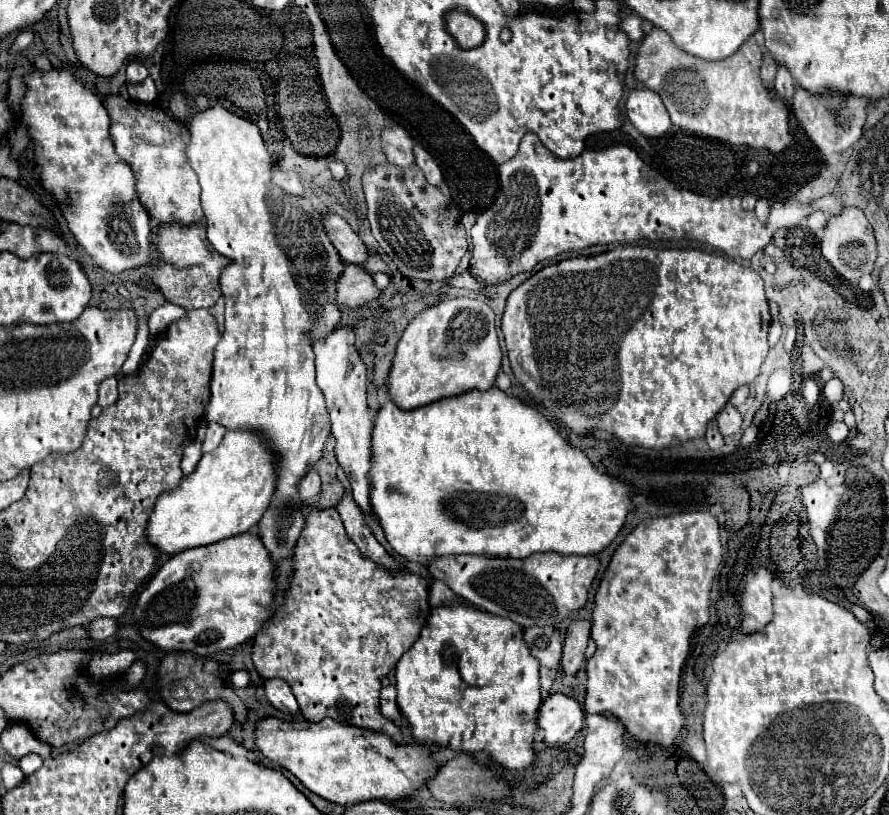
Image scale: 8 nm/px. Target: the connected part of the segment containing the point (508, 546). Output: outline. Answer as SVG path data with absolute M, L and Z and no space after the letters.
M492 386L490 390L468 390L468 392L464 392L464 394L460 394L460 396L456 396L456 398L442 398L440 402L436 402L436 404L428 404L428 406L420 406L420 408L416 408L416 410L400 410L392 400L388 400L380 410L378 410L378 416L376 416L376 422L374 422L374 428L372 428L372 448L370 448L370 472L368 472L368 480L370 480L370 508L372 508L372 514L376 516L376 520L378 520L378 524L380 524L380 528L384 530L384 536L386 536L386 540L388 540L388 544L390 544L390 548L396 552L396 554L400 554L400 556L404 556L406 560L410 560L410 562L418 562L418 564L422 564L422 566L428 566L428 560L432 560L432 558L442 558L442 556L458 556L458 554L480 554L480 556L504 556L504 558L526 558L526 556L530 556L530 554L536 554L536 552L558 552L558 554L598 554L598 552L602 552L614 538L616 538L616 534L620 532L620 528L624 526L624 520L626 520L626 516L628 516L628 512L632 510L632 502L630 502L630 496L634 494L634 490L630 488L630 486L626 486L626 484L622 484L622 482L612 482L612 478L608 478L606 474L602 474L602 472L598 472L594 466L592 466L592 462L578 450L578 448L574 448L574 446L570 446L568 444L568 440L566 438L562 438L560 436L560 432L556 432L554 428L552 428L552 424L546 420L546 416L544 414L540 414L536 408L532 408L532 406L526 406L526 404L522 404L518 398L512 398L512 396L506 396L500 388L496 388L496 386Z

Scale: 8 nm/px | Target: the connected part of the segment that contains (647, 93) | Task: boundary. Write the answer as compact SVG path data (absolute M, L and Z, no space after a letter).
M646 88L632 90L624 108L626 108L626 118L644 136L656 138L656 136L662 136L670 128L668 112L660 96L652 90L646 90Z

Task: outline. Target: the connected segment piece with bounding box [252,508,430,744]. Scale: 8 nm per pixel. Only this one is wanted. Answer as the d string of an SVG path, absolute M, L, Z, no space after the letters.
M334 508L316 510L306 518L306 526L296 542L294 582L284 606L266 622L254 638L252 662L256 672L268 678L282 678L290 684L300 712L308 722L332 718L342 724L388 734L396 744L402 742L400 728L380 714L380 678L386 676L416 642L428 620L428 584L416 574L394 578L378 564L362 558L358 548L344 532L342 520Z

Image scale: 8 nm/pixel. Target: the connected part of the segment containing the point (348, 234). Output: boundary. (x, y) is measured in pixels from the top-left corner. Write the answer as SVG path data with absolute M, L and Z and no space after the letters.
M326 210L326 212L322 212L320 220L324 222L324 230L326 230L330 242L336 246L342 262L350 262L350 264L358 264L358 266L366 262L366 256L368 256L366 246L362 244L358 234L348 226L348 222L344 218Z

